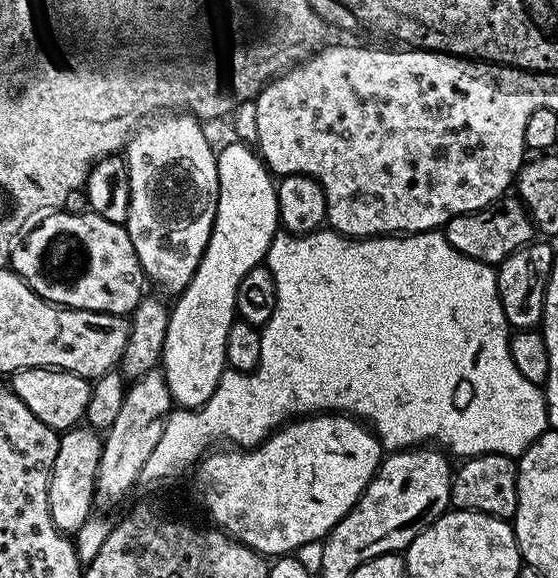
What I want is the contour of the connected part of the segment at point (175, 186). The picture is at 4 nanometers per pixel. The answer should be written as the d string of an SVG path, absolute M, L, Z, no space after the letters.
M169 115L140 127L141 130L138 128L129 137L123 150L130 183L129 210L124 226L131 239L131 247L135 247L142 274L148 280L150 277L163 292L180 295L187 283L191 283L191 275L195 275L199 259L203 259L203 251L211 239L219 191L217 153L209 146L208 135L201 130L202 122L193 116Z

